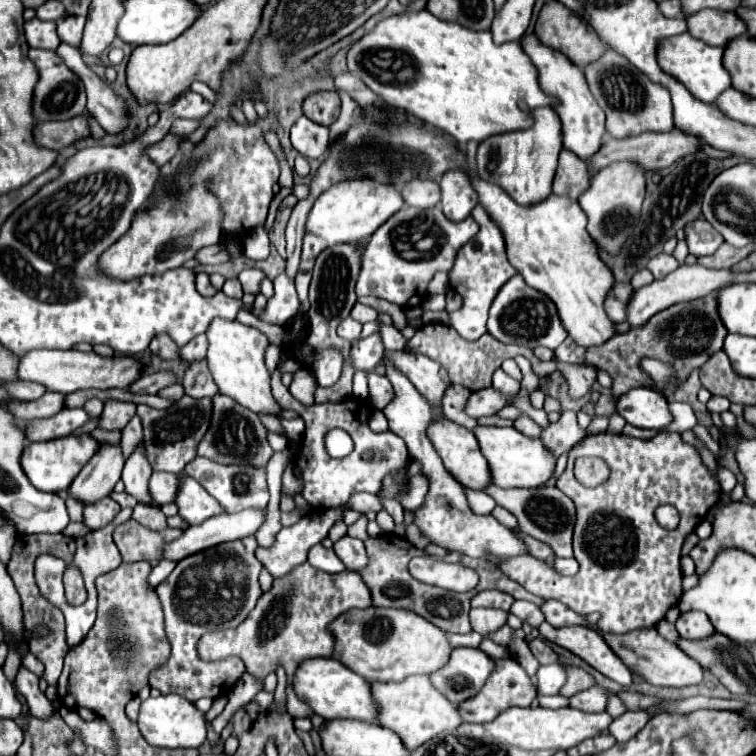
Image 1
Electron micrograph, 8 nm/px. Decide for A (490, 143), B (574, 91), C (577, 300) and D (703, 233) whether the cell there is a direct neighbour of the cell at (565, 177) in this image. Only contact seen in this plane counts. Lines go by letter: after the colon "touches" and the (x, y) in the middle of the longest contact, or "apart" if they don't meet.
A: touches (555, 170)
B: touches (575, 154)
C: touches (565, 195)
D: apart

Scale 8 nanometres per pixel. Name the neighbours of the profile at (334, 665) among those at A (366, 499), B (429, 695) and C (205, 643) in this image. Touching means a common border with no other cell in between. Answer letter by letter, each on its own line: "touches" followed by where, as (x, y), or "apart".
A: apart
B: touches (376, 701)
C: touches (294, 676)

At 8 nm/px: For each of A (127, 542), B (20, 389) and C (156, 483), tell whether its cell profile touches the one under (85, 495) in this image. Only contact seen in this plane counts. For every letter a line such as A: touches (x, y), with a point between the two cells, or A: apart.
A: apart
B: apart
C: apart

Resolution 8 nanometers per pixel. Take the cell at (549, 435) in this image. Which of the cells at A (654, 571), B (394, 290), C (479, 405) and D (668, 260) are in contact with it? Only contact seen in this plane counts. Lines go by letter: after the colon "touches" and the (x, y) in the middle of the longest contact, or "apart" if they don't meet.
A: touches (576, 443)
B: apart
C: apart
D: apart

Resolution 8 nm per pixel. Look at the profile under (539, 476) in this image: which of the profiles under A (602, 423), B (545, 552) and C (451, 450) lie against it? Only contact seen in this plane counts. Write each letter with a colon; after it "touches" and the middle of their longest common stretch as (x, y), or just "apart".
A: apart
B: apart
C: touches (483, 456)

